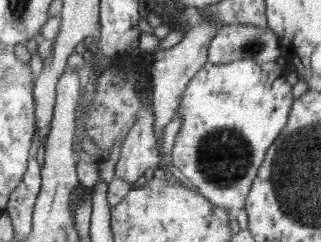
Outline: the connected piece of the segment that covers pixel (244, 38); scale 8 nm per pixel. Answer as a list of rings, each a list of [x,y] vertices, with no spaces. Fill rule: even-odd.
[[[231,23],[219,28],[211,41],[208,62],[216,65],[227,64],[234,60],[257,60],[259,64],[273,62],[282,56],[280,40],[271,28],[263,29],[253,23]]]

